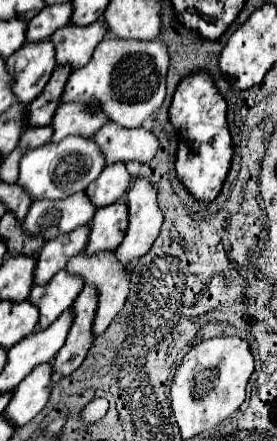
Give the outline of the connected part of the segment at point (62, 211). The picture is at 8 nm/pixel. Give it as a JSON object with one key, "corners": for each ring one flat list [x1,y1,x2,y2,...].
{"corners":[[75,192,65,200,35,200,23,220,23,228,33,236,41,234,45,240,51,240,61,232,89,224,95,212,91,206,85,192]]}

